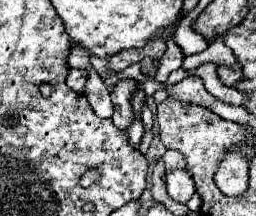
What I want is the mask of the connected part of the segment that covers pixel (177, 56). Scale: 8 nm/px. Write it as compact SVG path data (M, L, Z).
M167 40L167 52L165 52L163 58L161 58L161 66L159 66L159 70L157 70L155 80L163 84L163 82L167 80L167 76L169 76L173 70L181 68L183 58L185 58L185 56L183 56L181 48L179 48L173 40Z

